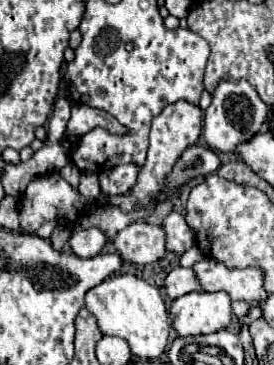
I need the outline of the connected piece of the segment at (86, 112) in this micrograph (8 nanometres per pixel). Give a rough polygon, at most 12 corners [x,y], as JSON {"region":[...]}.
{"region":[[73,104],[65,134],[93,128],[127,134],[127,128],[99,108]]}

